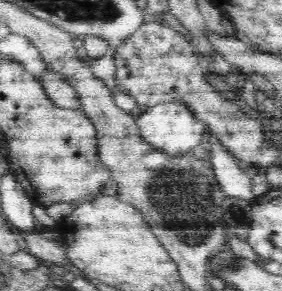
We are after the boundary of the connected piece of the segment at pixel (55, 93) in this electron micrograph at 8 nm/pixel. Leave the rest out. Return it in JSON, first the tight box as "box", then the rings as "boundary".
{"box":[37,68,82,111],"boundary":[[[47,68],[45,73],[37,76],[37,79],[45,85],[48,98],[51,98],[54,104],[65,109],[77,111],[82,109],[78,94],[68,80],[64,80],[64,75],[56,74],[56,72]]]}

